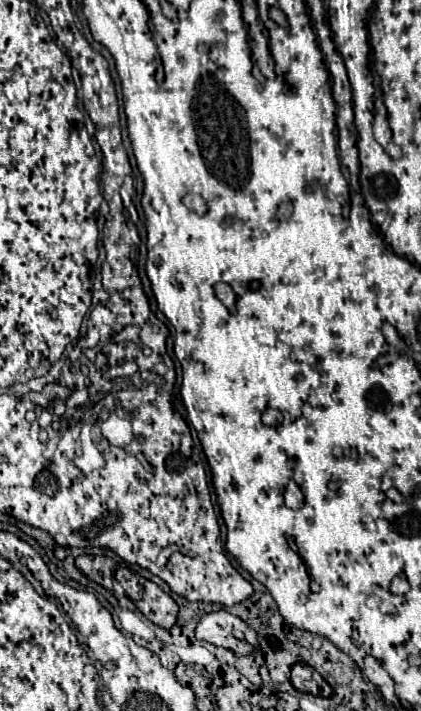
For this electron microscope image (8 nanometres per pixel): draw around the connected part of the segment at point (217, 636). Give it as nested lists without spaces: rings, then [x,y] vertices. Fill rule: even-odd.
[[[223,609],[207,613],[199,621],[195,635],[197,635],[197,639],[203,639],[203,641],[209,641],[213,645],[231,649],[231,651],[235,651],[239,655],[249,655],[253,651],[253,647],[259,643],[257,633],[243,619],[239,619],[237,615],[231,615],[231,613],[223,611]],[[235,629],[243,631],[245,641],[241,641],[241,639],[237,639],[233,635]]]

